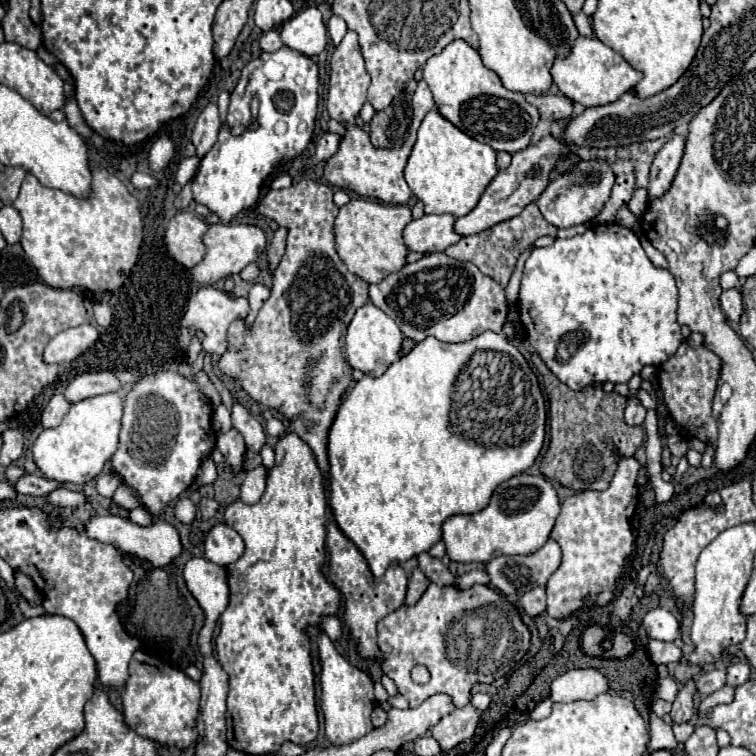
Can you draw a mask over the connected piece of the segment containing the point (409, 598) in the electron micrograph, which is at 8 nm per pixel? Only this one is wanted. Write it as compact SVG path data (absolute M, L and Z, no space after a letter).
M414 568L410 582L408 582L408 594L406 594L406 604L416 604L420 600L420 596L426 592L430 580L424 576L424 572L420 572L420 568Z

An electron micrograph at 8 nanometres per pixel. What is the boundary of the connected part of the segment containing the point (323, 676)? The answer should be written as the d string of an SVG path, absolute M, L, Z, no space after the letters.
M318 636L318 654L320 654L320 686L322 686L322 698L320 708L324 714L326 724L326 736L332 744L348 744L360 736L364 736L368 730L372 730L370 714L374 710L374 690L372 680L362 672L360 668L346 662L332 640L328 636Z

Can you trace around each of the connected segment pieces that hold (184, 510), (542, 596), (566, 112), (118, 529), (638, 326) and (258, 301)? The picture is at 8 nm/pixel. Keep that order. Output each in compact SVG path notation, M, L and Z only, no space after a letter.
M180 498L176 504L174 504L174 514L180 522L184 524L190 524L194 520L194 514L196 514L196 506L192 504L192 500L188 498Z
M538 586L538 588L532 588L530 592L526 592L522 598L520 598L520 604L522 608L526 610L526 614L530 616L538 616L546 610L546 588L544 586Z
M526 94L526 100L538 108L540 116L546 120L564 120L572 116L574 110L574 102L568 100L566 96L558 96L558 94L544 94L544 96L536 96L536 94Z
M116 514L92 516L90 522L86 524L86 532L88 532L90 538L96 538L98 542L112 544L126 554L134 554L142 560L148 560L154 568L164 568L164 566L172 564L184 552L178 530L164 520L152 520L148 526L138 526L138 524L130 522L128 518L122 518L122 516L116 516Z
M596 224L592 228L588 228L584 234L578 234L574 238L568 238L568 240L560 240L556 238L556 242L552 246L546 246L546 248L536 248L532 250L532 254L528 256L526 260L526 266L524 266L524 272L522 272L522 282L520 282L520 298L518 298L518 314L520 314L520 320L522 324L526 326L526 334L528 334L528 340L532 344L532 348L540 354L540 358L544 360L544 364L550 368L550 372L560 380L564 382L568 388L572 390L582 390L586 388L588 384L594 384L594 382L614 382L614 384L620 384L620 382L628 382L634 374L638 374L646 364L652 364L652 366L660 366L662 362L666 362L680 346L682 342L682 332L680 332L680 324L676 322L676 302L678 302L678 290L676 290L676 284L674 284L674 278L668 270L662 270L662 268L656 268L644 248L640 246L640 240L636 238L636 234L622 226L622 224Z
M254 284L250 288L250 296L248 296L248 302L250 302L250 314L246 316L246 326L252 326L252 322L256 320L258 316L258 310L262 308L262 304L266 302L266 296L270 294L270 290L266 286L260 286L260 284Z

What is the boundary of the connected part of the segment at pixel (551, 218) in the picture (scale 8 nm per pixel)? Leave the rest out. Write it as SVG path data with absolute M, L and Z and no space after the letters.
M582 160L572 172L562 174L558 180L552 180L536 200L536 206L540 208L544 220L548 220L556 228L586 224L600 214L600 210L610 198L612 186L614 186L614 172L606 160Z

